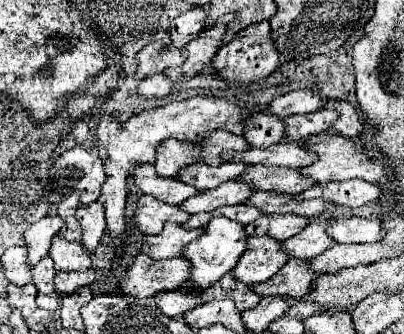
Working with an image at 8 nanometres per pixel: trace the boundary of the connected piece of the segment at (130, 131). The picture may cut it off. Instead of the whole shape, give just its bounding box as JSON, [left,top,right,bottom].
[94,97,252,237]

